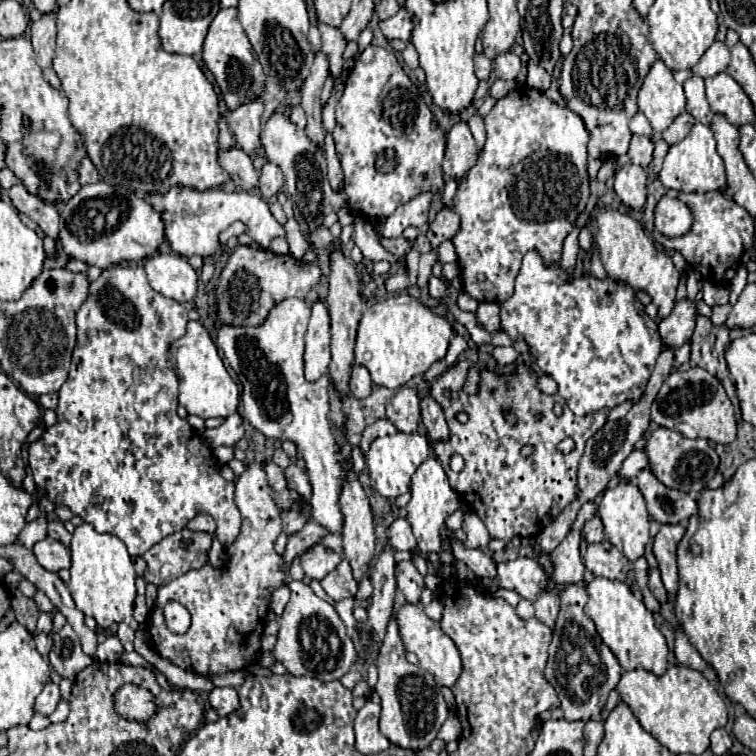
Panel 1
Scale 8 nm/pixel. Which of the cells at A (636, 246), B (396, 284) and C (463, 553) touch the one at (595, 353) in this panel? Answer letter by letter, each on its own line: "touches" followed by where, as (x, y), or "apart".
A: touches (622, 282)
B: apart
C: apart

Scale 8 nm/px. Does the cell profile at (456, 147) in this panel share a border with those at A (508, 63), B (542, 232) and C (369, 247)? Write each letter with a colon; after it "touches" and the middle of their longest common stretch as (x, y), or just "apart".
A: apart
B: touches (469, 169)
C: apart

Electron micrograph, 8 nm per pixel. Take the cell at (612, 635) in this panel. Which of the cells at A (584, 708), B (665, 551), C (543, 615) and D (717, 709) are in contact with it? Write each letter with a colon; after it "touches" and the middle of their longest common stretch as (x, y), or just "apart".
A: touches (597, 630)
B: apart
C: apart
D: touches (648, 671)

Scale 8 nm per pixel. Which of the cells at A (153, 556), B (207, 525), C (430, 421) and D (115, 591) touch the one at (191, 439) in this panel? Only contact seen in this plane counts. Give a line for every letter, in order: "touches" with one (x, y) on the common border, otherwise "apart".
A: touches (163, 538)
B: touches (209, 515)
C: apart
D: touches (111, 533)

